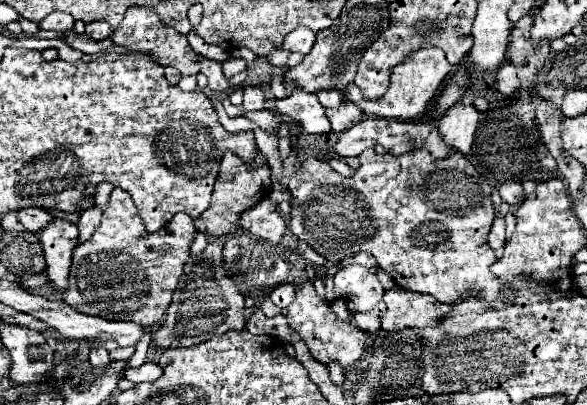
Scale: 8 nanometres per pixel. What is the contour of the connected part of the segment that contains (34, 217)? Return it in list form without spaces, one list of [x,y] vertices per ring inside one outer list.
[[[20,208],[20,210],[16,210],[16,216],[18,216],[20,224],[30,232],[40,232],[44,228],[44,224],[54,218],[42,208],[36,208],[36,210],[34,208]]]

